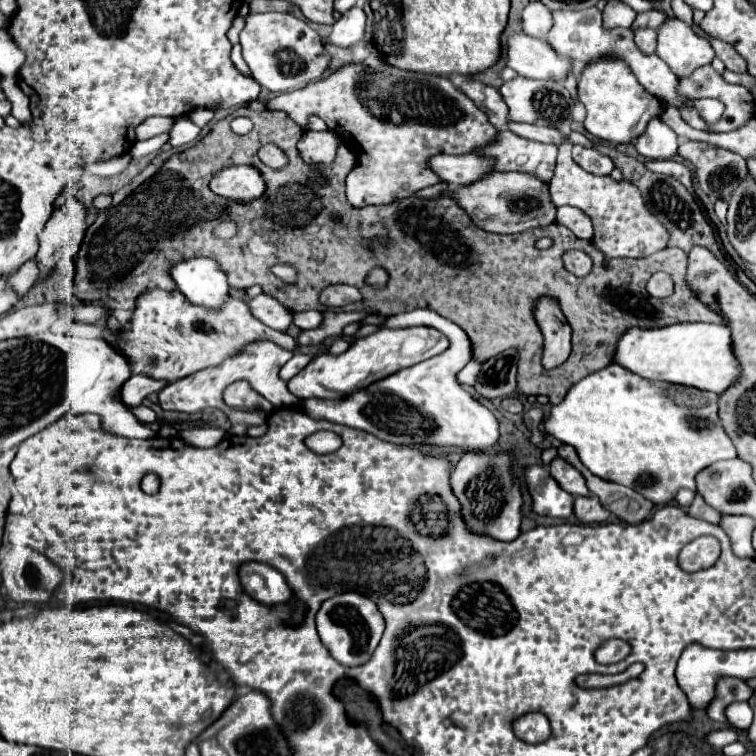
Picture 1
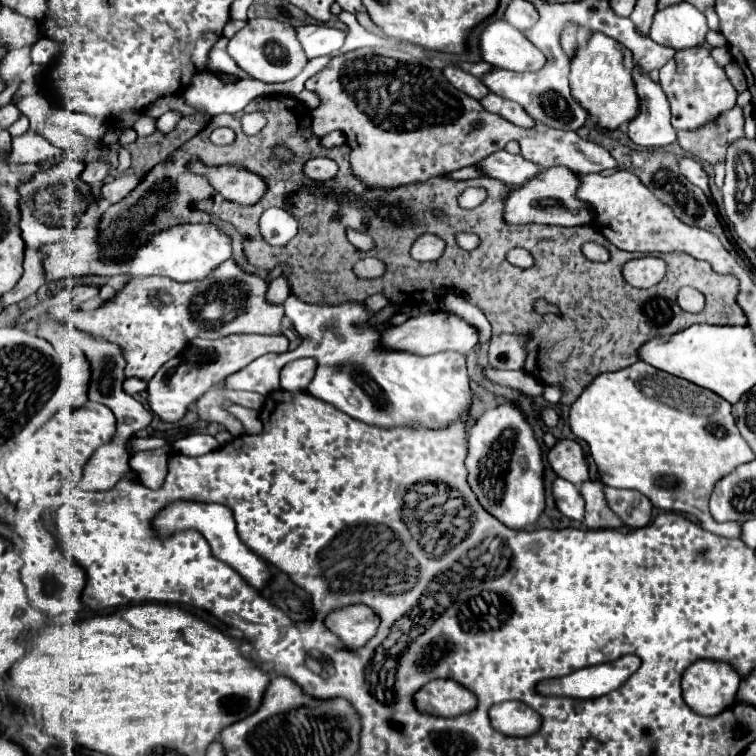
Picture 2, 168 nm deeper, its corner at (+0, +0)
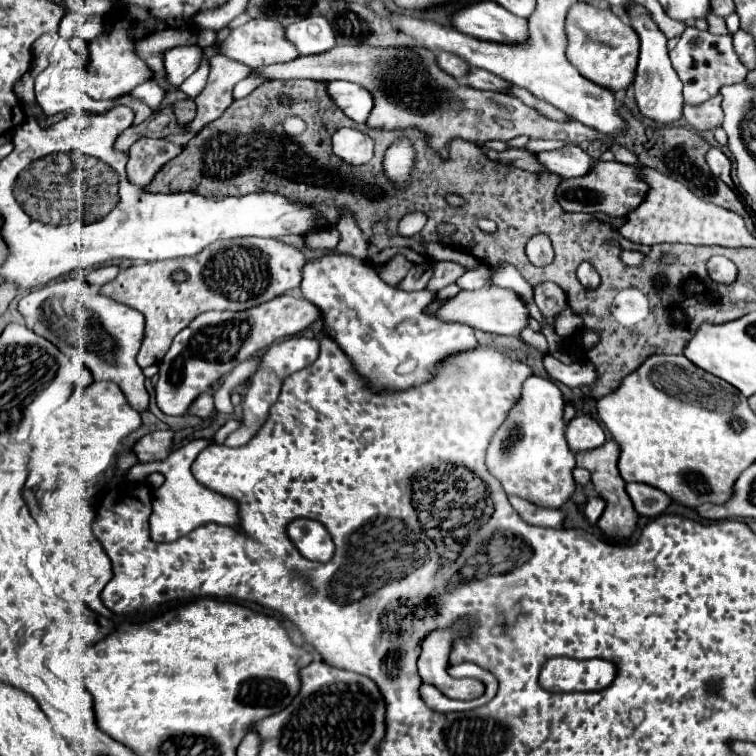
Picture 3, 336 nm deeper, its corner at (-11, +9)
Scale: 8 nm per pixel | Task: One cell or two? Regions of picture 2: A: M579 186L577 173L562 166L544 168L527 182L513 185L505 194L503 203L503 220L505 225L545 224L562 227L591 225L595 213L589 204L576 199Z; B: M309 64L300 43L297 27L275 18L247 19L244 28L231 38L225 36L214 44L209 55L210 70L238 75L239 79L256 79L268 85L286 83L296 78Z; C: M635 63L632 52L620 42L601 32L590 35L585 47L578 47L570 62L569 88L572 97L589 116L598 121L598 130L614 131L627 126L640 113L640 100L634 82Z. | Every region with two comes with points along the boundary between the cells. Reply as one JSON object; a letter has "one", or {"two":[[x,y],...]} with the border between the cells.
{"A":"one","B":{"two":[[229,39],[227,44],[229,55],[253,78]]},"C":"one"}

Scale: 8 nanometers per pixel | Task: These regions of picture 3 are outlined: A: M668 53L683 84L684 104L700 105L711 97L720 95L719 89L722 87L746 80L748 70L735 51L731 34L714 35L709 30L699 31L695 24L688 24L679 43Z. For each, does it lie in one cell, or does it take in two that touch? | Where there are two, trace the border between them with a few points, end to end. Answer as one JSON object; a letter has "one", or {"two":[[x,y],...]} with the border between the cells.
{"A":"one"}

